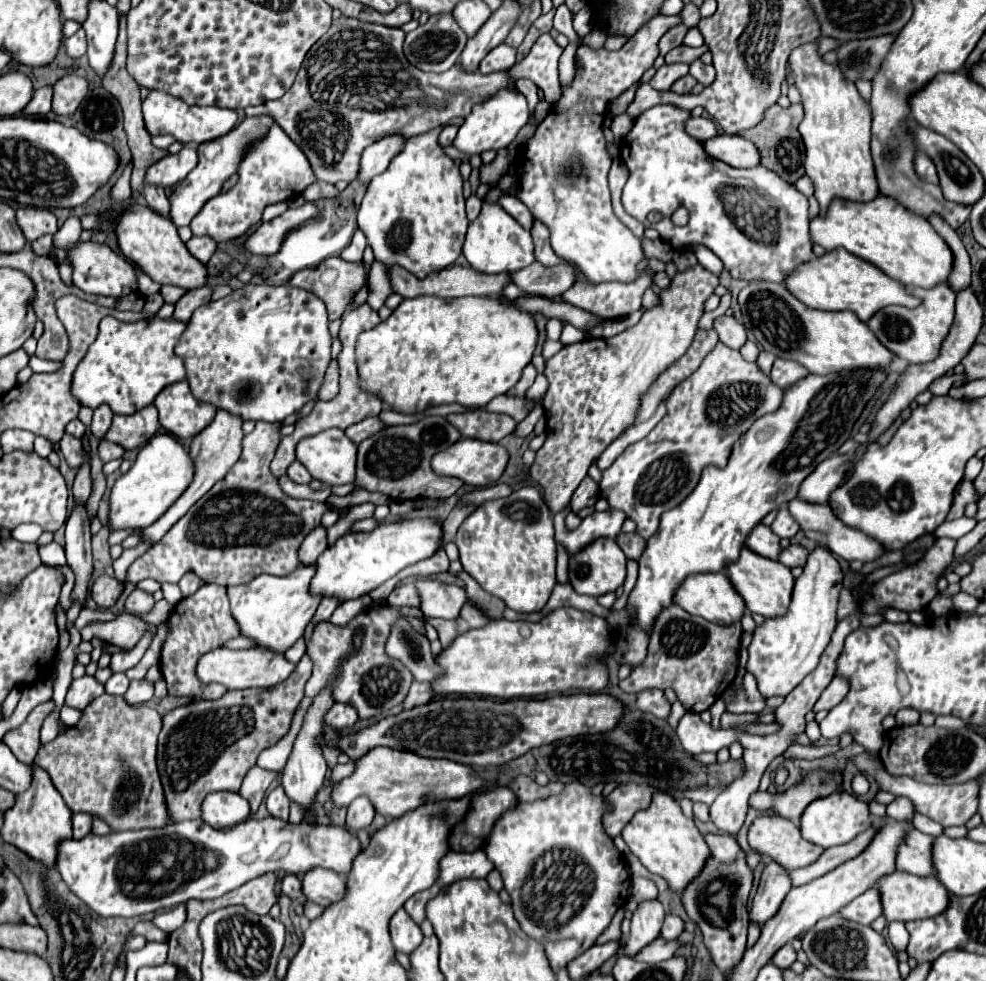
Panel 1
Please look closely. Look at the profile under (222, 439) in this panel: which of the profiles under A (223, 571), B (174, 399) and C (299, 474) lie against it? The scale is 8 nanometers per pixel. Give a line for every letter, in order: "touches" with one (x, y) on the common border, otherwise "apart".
A: touches (205, 493)
B: touches (204, 426)
C: apart

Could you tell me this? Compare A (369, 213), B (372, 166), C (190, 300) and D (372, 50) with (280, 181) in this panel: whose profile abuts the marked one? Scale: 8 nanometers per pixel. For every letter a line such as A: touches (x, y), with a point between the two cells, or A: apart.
A: apart
B: apart
C: apart
D: touches (299, 148)

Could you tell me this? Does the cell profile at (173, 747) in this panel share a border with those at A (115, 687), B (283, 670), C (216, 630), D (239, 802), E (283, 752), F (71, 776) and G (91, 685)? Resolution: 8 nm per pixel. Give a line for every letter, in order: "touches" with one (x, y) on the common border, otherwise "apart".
A: apart
B: touches (264, 687)
C: touches (210, 698)
D: touches (211, 793)
E: touches (286, 732)
F: touches (158, 771)
G: apart

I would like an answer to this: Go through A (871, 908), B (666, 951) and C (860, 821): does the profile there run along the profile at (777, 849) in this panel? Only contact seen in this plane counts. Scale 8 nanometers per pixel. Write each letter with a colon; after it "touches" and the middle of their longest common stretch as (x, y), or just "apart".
A: apart
B: apart
C: touches (807, 839)

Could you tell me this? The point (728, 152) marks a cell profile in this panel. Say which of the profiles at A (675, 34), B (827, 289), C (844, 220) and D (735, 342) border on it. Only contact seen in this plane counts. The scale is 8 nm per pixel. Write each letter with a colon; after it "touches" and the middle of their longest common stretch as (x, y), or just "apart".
A: apart
B: apart
C: apart
D: apart

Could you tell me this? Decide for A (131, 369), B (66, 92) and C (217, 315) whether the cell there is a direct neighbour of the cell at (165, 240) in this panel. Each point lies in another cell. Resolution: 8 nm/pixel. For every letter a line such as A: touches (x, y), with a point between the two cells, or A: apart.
A: apart
B: apart
C: apart

